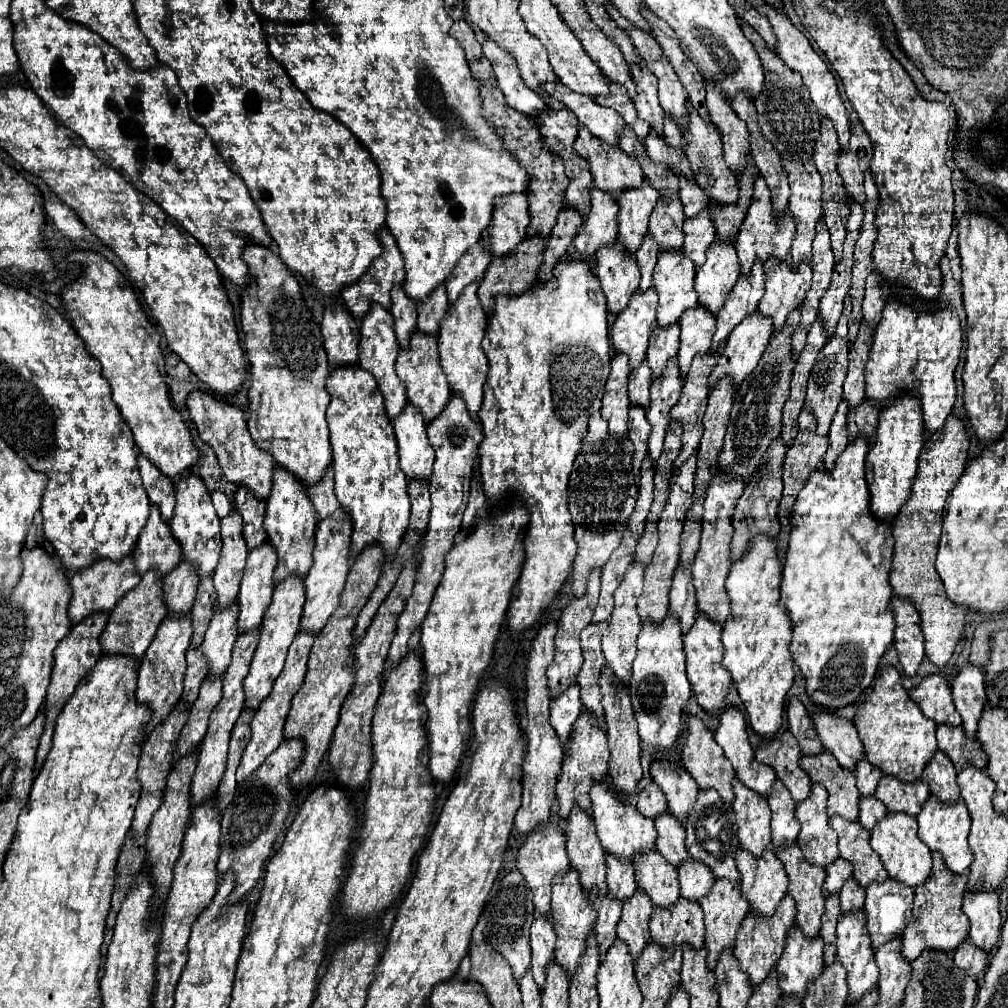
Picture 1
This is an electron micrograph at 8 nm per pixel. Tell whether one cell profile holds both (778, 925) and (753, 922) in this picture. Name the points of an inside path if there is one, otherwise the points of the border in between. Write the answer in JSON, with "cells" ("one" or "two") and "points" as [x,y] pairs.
{"cells":"one","points":[[766,921]]}

